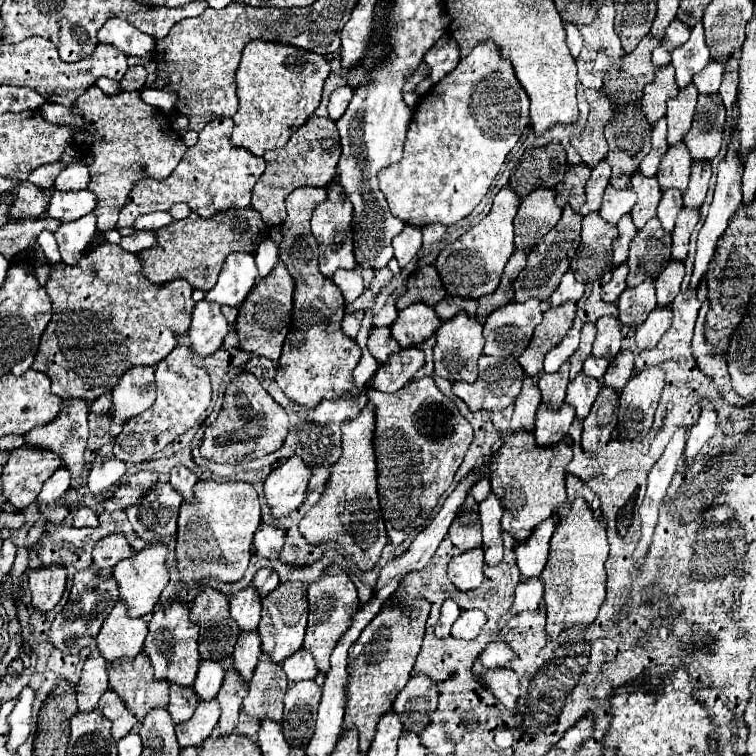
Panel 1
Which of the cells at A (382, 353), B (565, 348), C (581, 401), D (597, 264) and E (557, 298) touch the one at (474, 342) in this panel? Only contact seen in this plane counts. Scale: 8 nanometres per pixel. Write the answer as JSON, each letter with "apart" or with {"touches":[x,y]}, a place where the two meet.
{"A":"apart","B":"apart","C":"apart","D":"apart","E":"apart"}

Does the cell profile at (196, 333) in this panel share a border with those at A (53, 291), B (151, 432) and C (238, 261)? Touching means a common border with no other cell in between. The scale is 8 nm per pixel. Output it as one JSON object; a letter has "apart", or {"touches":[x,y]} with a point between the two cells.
{"A":{"touches":[191,316]},"B":{"touches":[192,349]},"C":{"touches":[213,301]}}

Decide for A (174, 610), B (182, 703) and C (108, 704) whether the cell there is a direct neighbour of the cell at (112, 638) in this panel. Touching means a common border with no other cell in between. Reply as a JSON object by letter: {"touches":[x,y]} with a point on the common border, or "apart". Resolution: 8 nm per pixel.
{"A":{"touches":[146,635]},"B":"apart","C":"apart"}

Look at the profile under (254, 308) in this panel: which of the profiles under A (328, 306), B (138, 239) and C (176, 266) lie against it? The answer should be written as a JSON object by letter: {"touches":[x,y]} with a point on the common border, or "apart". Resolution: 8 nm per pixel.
{"A":{"touches":[292,306]},"B":"apart","C":"apart"}

